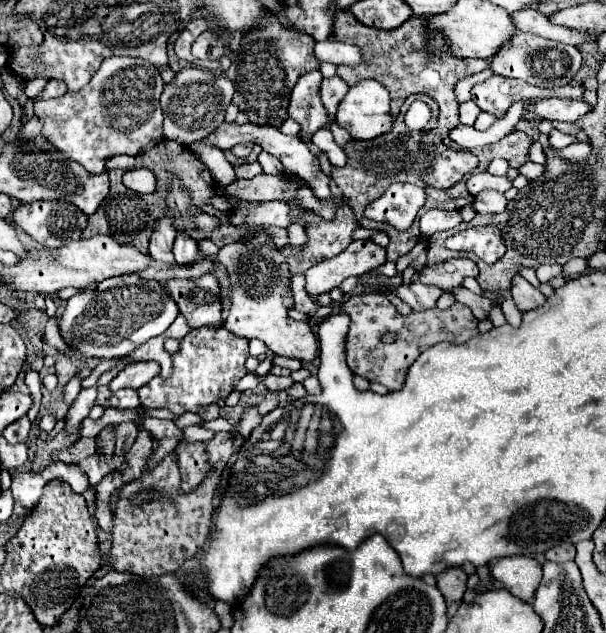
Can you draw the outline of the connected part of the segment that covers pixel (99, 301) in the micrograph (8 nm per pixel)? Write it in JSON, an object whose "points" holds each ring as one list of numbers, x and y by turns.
{"points":[[125,274,103,280,95,290,79,292,69,298,59,328,63,340,85,356,123,358,149,338,163,334,177,316,179,306,175,304,163,282,145,280,137,274]]}

